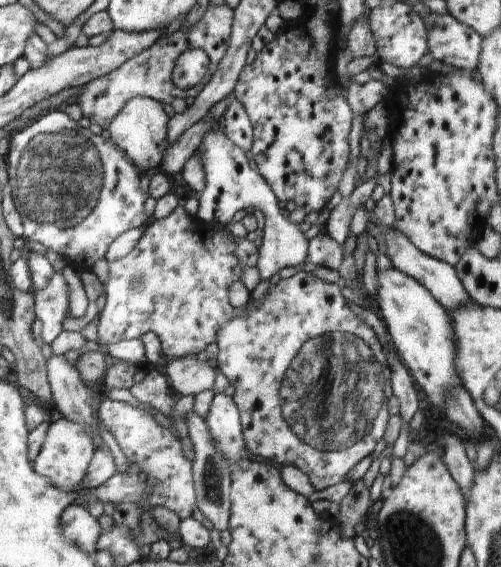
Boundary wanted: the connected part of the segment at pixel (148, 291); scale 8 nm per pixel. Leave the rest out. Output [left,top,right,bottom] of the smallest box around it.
[98,206,243,358]

